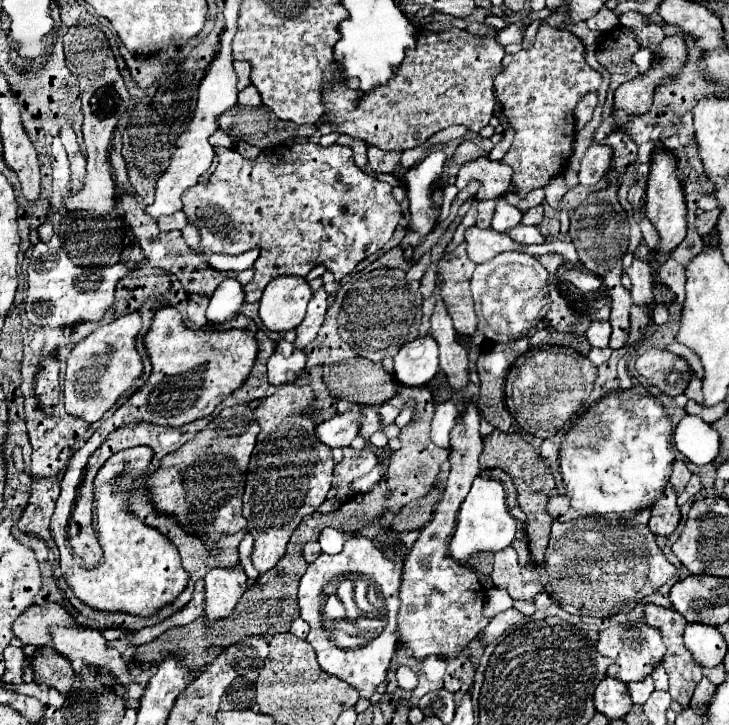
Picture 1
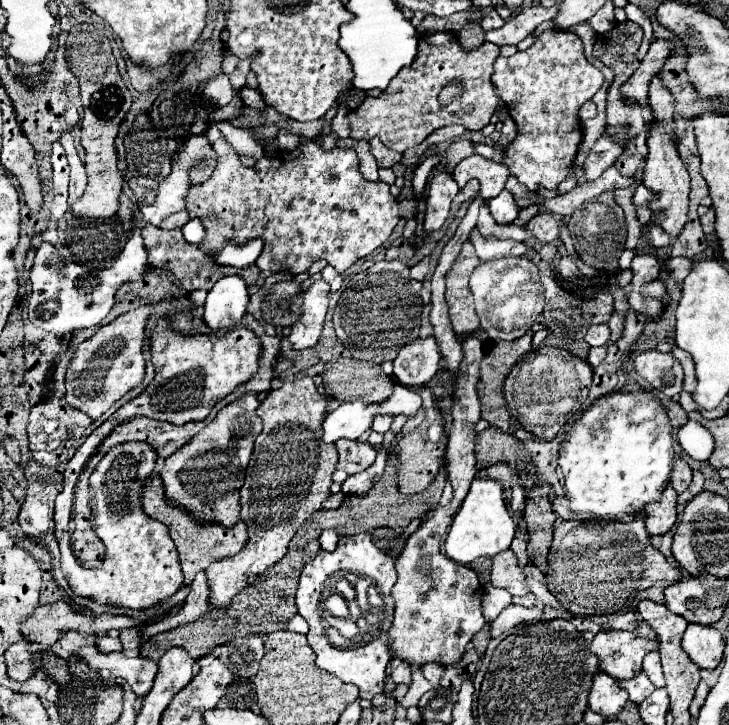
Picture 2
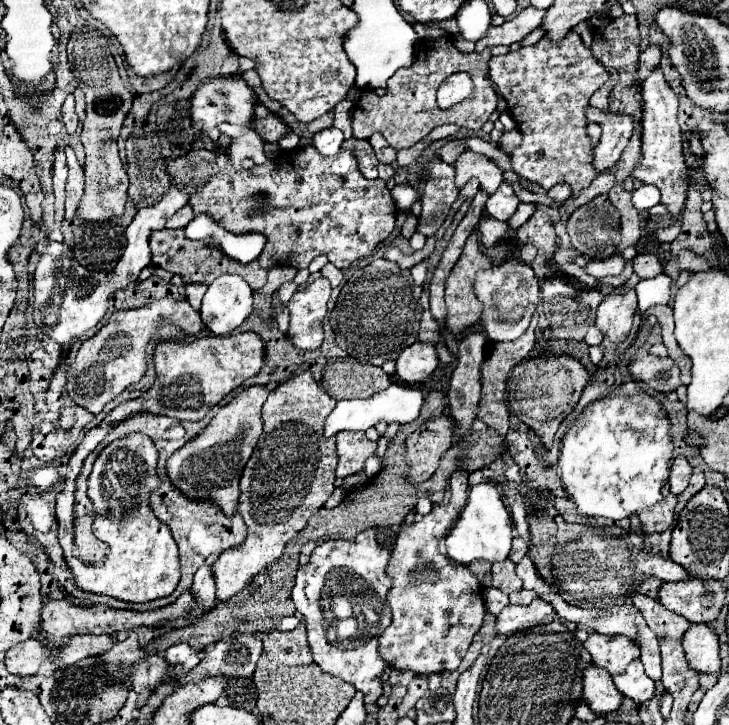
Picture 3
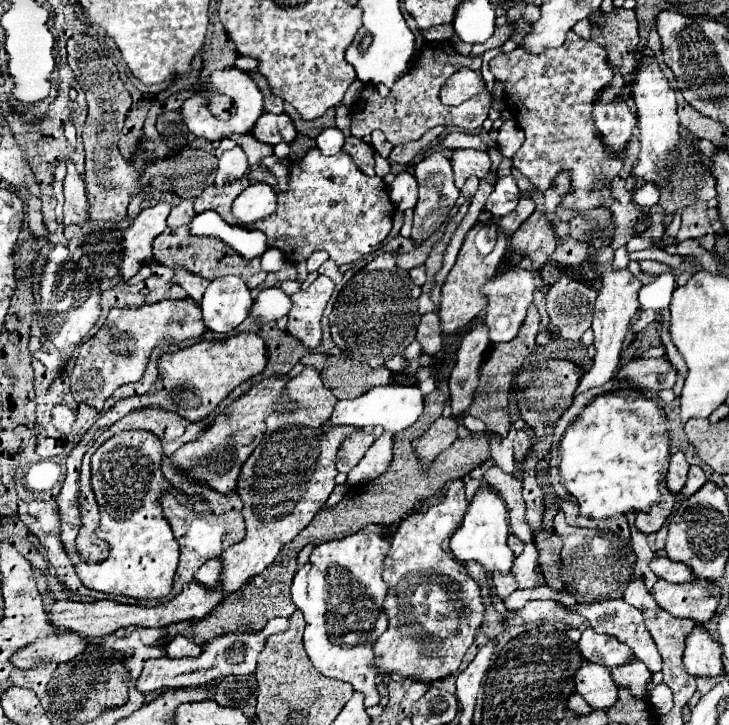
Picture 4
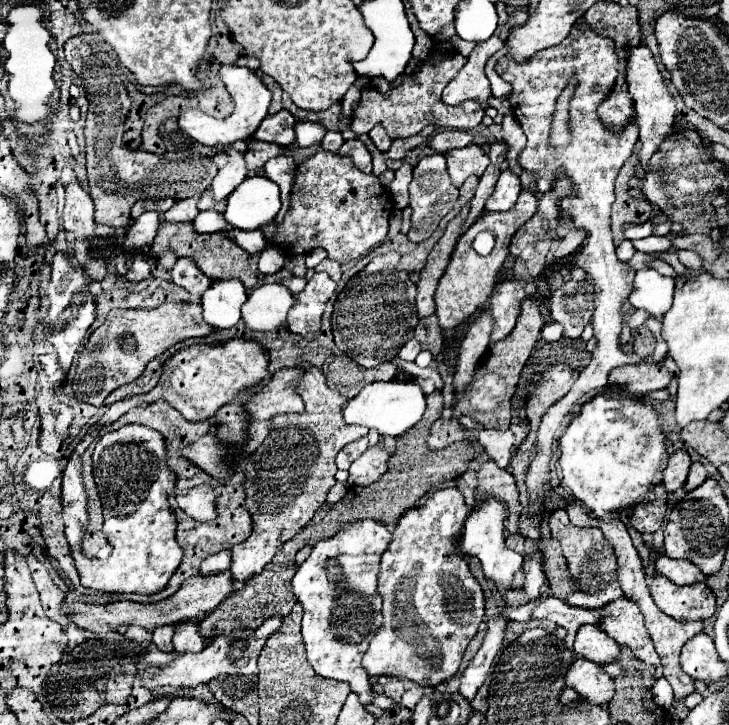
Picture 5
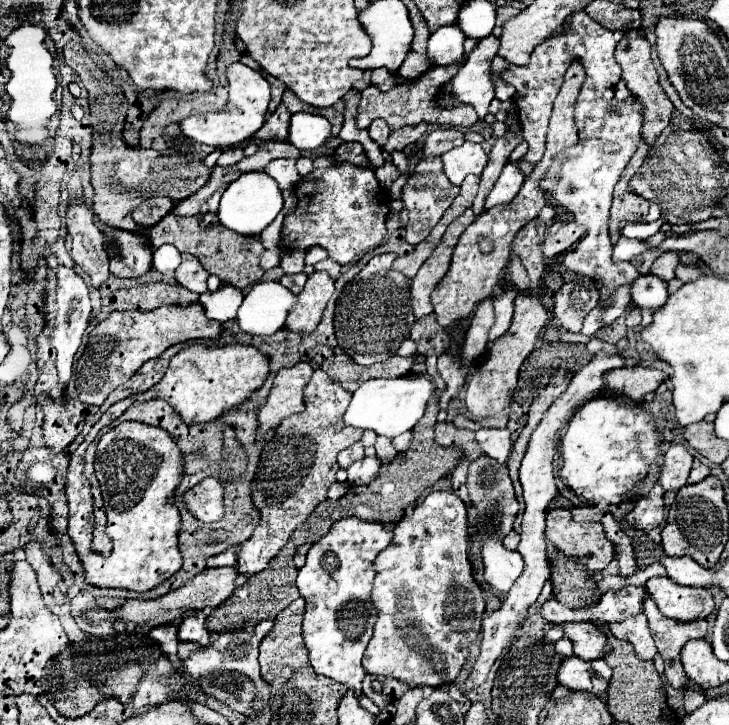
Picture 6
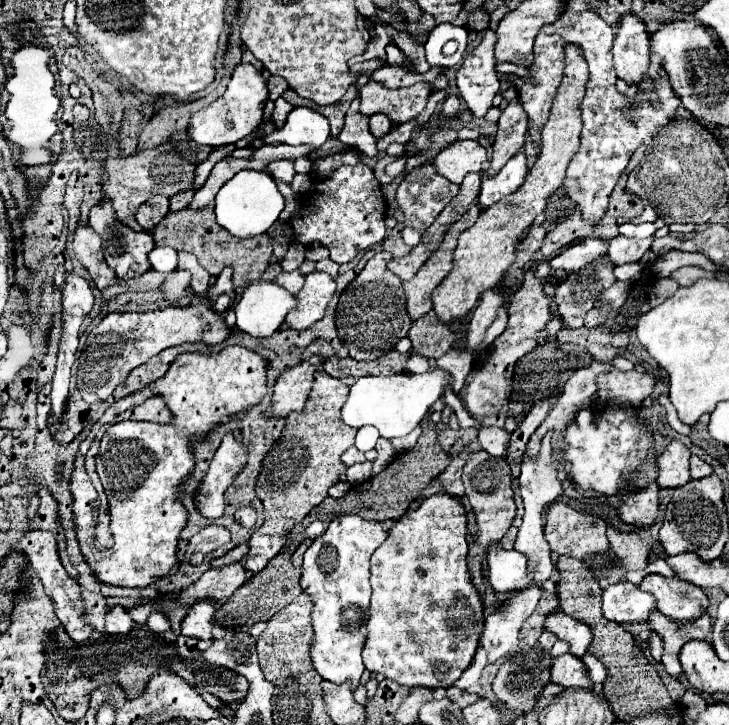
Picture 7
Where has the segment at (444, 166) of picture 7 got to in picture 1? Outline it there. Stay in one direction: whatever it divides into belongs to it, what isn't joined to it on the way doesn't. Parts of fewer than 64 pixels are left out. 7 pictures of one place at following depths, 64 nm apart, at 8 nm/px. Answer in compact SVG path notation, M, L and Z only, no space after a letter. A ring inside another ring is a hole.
M476 158L460 166L456 186L462 190L470 180L482 182L482 192L476 194L478 200L496 200L508 190L508 184L512 182L512 168L490 158Z

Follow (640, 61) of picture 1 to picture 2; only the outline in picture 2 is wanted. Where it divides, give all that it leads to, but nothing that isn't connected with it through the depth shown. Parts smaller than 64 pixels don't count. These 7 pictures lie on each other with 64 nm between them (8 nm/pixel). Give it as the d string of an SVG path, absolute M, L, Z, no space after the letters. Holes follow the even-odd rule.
M627 3L624 7L627 18L633 22L636 22L643 30L644 36L641 46L639 48L637 58L642 60L647 54L652 39L652 23L651 20L640 10L637 6L631 3Z

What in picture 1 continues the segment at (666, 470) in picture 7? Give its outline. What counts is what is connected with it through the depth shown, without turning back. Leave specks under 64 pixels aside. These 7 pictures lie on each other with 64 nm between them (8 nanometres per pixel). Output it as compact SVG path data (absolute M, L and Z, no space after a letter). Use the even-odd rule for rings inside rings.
M674 462L674 472L670 476L670 484L674 486L676 492L684 492L690 476L692 476L692 472L686 468L684 462Z

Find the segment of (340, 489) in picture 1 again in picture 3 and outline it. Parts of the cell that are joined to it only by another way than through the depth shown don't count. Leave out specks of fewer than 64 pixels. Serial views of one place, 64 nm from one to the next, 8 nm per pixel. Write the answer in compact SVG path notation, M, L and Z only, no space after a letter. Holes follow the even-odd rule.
M340 432L336 438L338 446L338 478L346 478L362 470L364 460L376 450L376 442L368 440L364 432Z

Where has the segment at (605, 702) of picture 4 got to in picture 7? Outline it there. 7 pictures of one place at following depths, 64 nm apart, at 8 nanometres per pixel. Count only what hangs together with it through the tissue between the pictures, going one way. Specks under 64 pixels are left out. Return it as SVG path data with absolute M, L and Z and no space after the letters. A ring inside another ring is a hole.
M572 654L558 656L550 662L550 680L554 684L560 684L564 688L592 688L592 682L588 678L588 670L582 664L580 658Z

